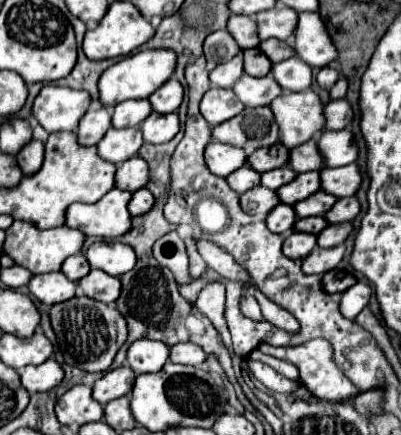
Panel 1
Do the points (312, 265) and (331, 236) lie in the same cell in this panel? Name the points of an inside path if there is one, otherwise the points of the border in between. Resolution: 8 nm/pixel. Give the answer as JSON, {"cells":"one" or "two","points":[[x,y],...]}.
{"cells":"two","points":[[316,246],[320,248],[331,248],[336,247],[340,244],[344,244]]}

